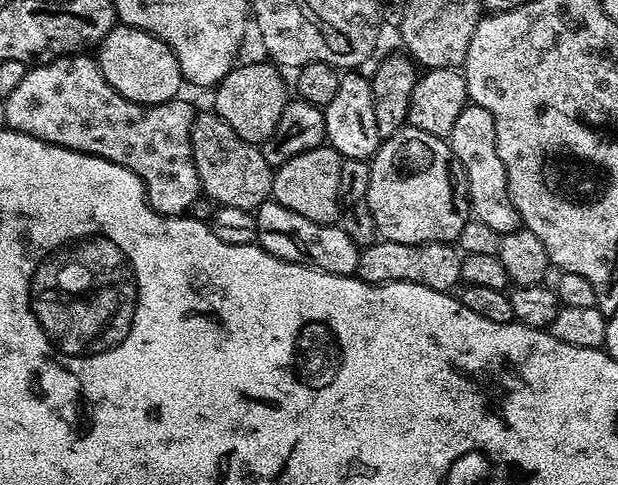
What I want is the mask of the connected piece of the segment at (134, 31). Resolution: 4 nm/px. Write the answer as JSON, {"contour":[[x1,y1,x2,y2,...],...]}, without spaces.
{"contour":[[112,28,98,45,97,59,109,86,113,86,113,90,120,92,125,99,138,104,164,104,167,100,176,99,180,95,179,87,185,84,179,60,169,45,152,32,140,28]]}

